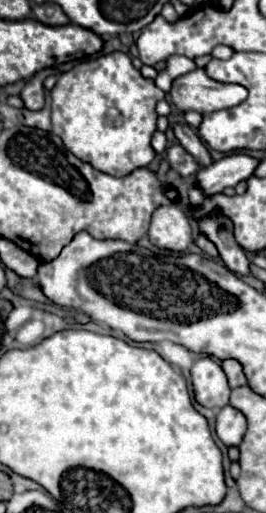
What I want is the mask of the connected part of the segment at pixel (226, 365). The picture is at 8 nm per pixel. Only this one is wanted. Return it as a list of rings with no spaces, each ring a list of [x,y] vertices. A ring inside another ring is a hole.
[[[223,359],[221,367],[223,367],[223,371],[225,371],[231,387],[239,387],[239,385],[247,383],[247,377],[245,377],[239,361],[235,361],[235,359]]]

